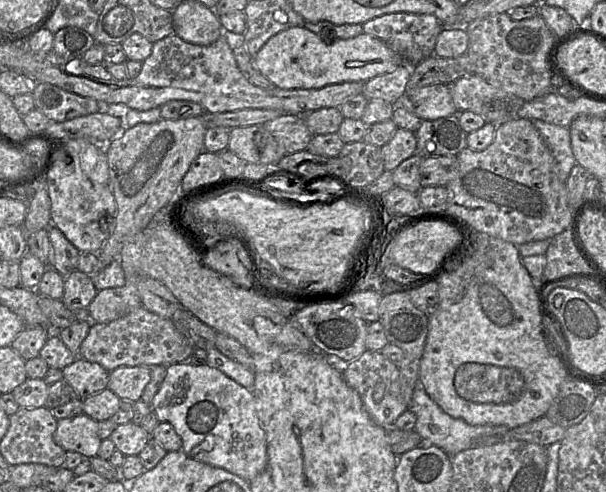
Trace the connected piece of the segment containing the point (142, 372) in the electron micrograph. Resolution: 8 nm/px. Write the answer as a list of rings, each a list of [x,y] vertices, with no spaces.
[[[121,366],[109,373],[108,388],[119,398],[138,401],[151,379],[147,366]]]

